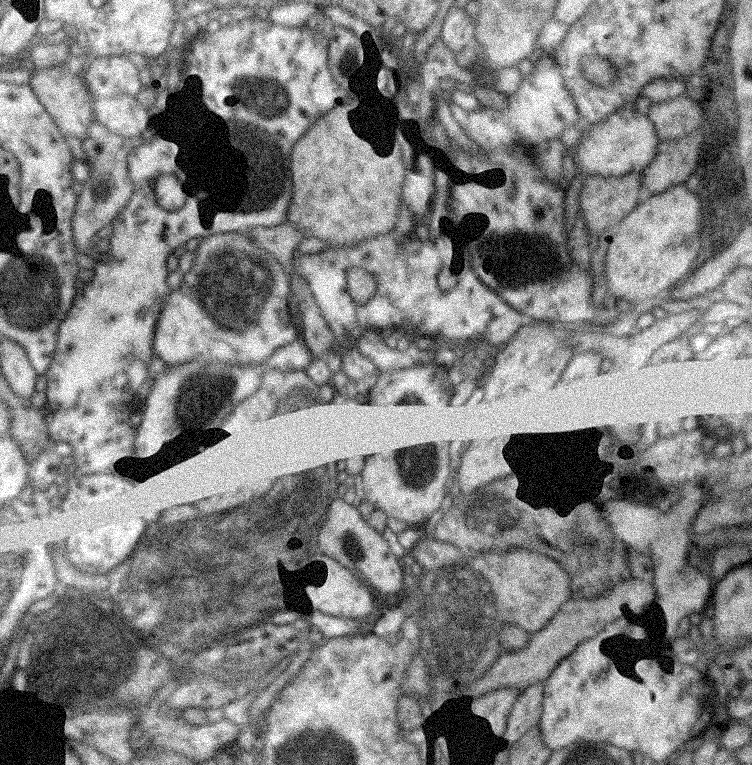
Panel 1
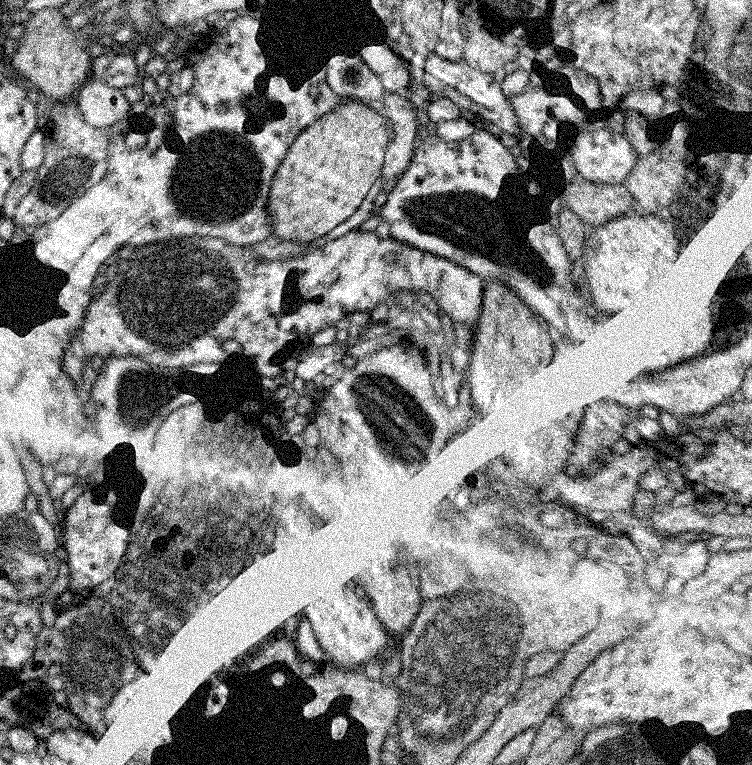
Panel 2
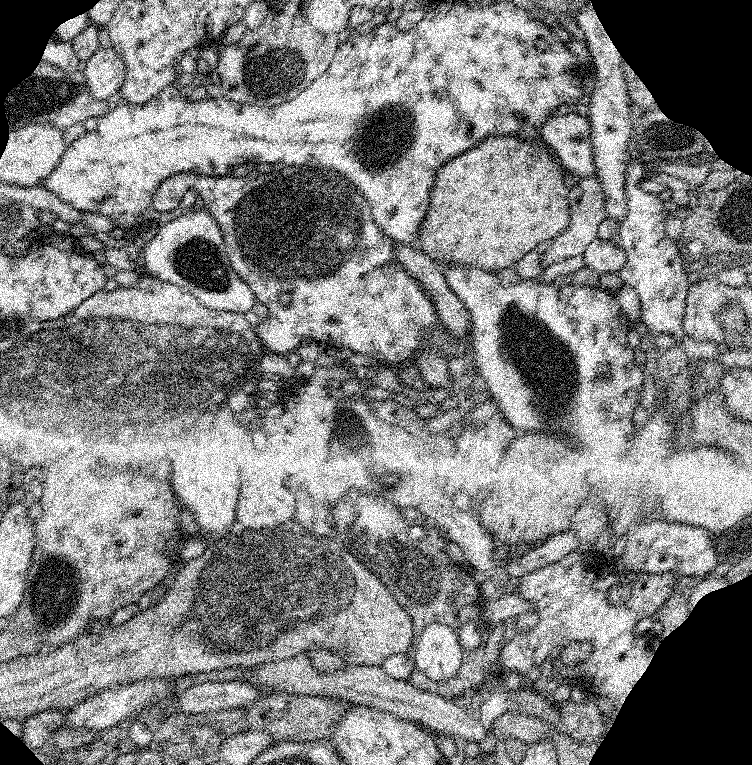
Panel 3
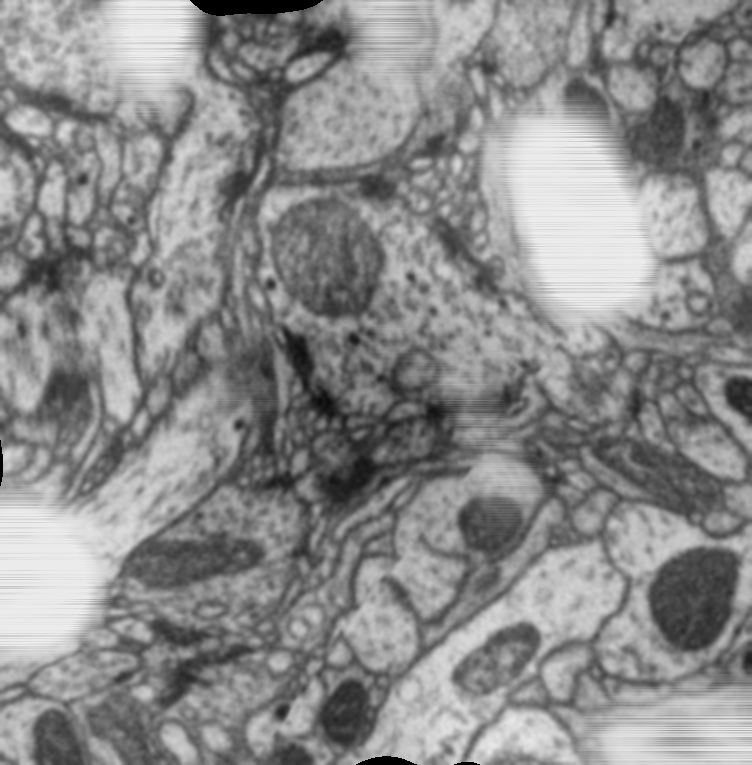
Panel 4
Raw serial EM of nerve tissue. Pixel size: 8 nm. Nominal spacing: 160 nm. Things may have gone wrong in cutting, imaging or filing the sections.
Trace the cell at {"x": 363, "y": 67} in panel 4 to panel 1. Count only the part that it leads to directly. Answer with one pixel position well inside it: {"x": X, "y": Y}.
{"x": 345, "y": 172}

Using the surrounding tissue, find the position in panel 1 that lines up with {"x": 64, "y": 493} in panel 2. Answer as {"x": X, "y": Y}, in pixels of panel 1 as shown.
{"x": 57, "y": 473}

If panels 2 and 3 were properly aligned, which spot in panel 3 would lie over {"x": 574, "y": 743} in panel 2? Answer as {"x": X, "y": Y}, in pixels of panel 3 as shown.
{"x": 279, "y": 738}

